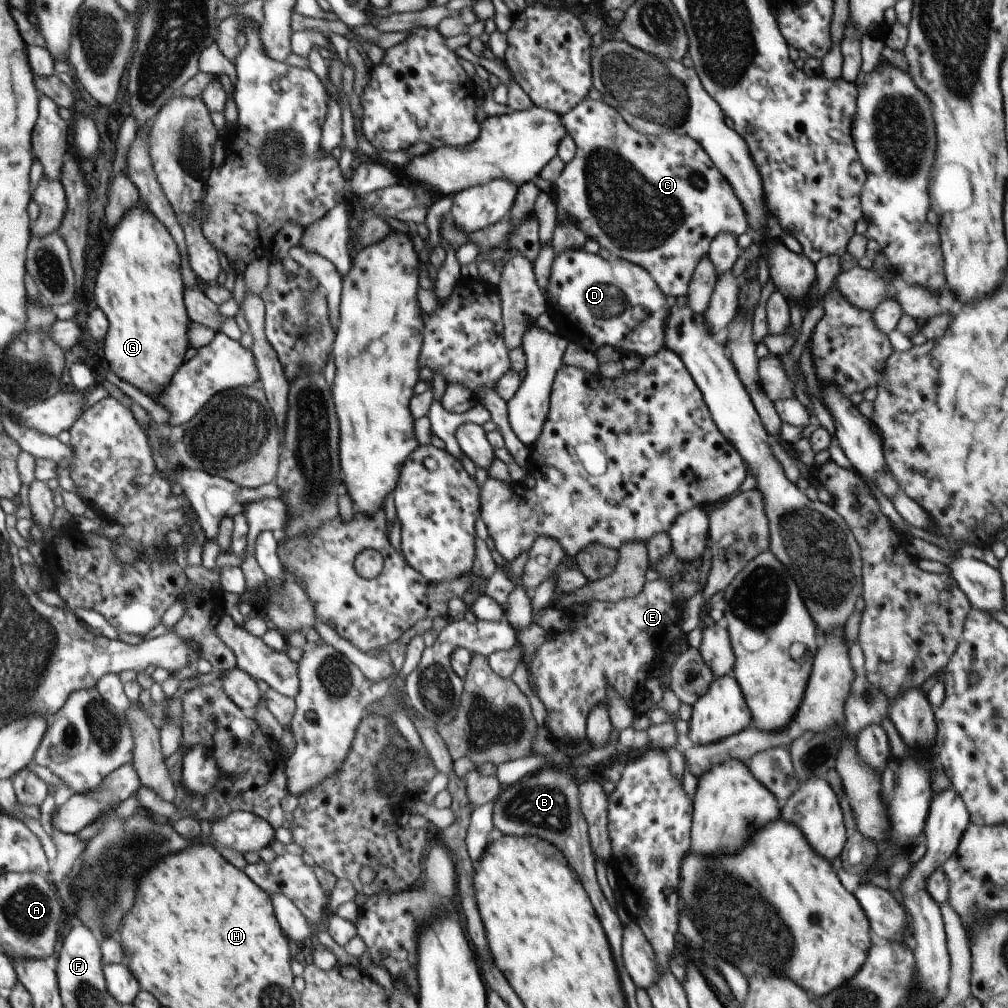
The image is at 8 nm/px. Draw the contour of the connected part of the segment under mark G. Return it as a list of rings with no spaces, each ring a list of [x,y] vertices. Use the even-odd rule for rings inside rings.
[[[140,202],[127,211],[119,224],[110,229],[110,244],[104,252],[94,286],[98,309],[109,320],[104,339],[104,354],[109,368],[118,378],[136,386],[150,398],[158,399],[170,384],[174,373],[184,364],[188,350],[188,329],[191,323],[183,293],[185,284],[181,275],[181,256],[170,231],[151,211],[140,208]]]

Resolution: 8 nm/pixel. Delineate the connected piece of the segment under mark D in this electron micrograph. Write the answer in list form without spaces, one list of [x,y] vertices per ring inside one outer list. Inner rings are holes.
[[[584,249],[567,250],[555,255],[551,277],[544,289],[547,298],[547,312],[554,322],[555,332],[562,334],[568,341],[575,341],[585,349],[595,353],[601,346],[610,344],[610,332],[622,332],[624,340],[616,340],[618,346],[632,348],[634,355],[654,356],[665,346],[665,324],[669,315],[671,300],[659,289],[650,273],[641,266],[628,260],[610,258],[605,260],[599,255],[586,253]]]

